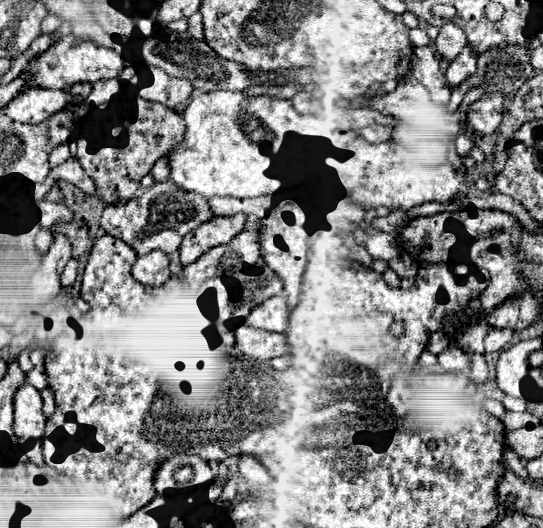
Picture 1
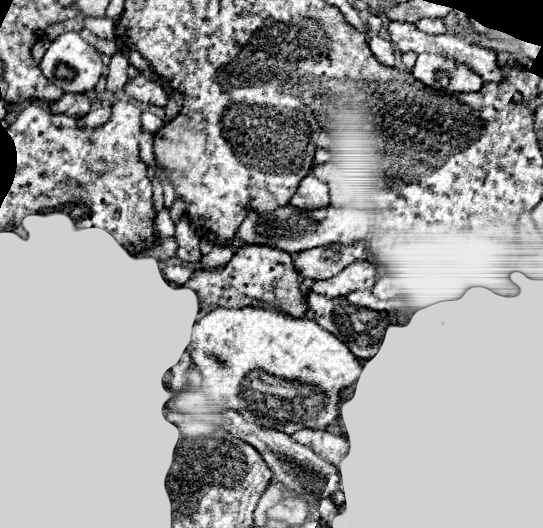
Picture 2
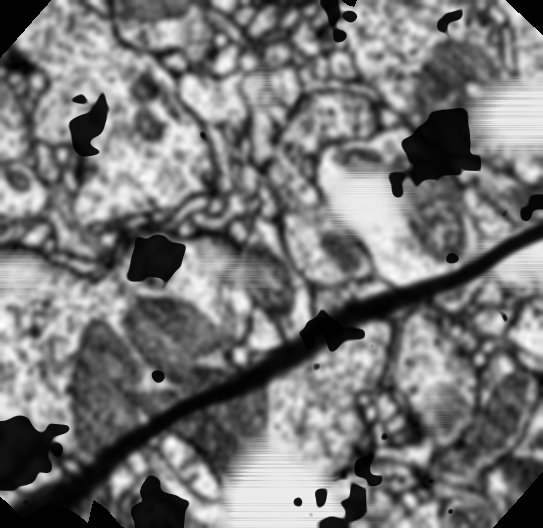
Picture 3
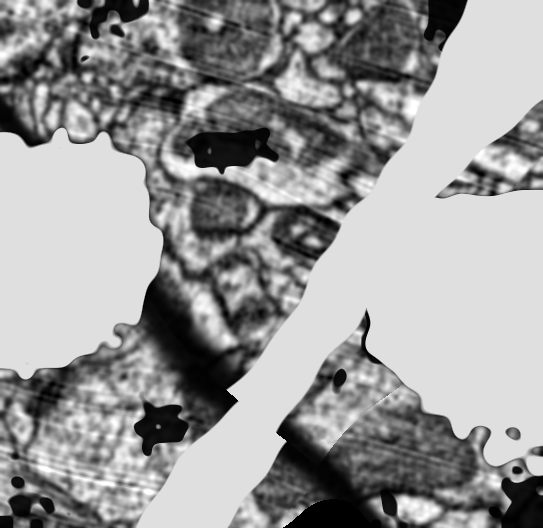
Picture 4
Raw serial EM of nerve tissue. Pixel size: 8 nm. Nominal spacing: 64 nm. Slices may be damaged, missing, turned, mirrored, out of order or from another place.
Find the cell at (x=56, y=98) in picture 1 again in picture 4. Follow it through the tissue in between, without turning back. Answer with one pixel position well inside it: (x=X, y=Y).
(x=385, y=133)

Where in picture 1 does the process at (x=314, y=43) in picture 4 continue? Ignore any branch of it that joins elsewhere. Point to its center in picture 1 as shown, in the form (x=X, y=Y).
(x=185, y=2)

